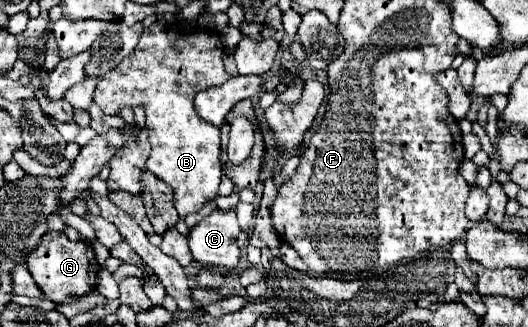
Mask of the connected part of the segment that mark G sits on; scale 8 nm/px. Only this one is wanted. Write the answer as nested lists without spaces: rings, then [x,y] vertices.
[[[47,232],[45,240],[41,240],[37,250],[33,250],[33,256],[29,256],[27,268],[31,270],[43,294],[55,304],[63,304],[69,296],[83,296],[91,292],[99,272],[99,264],[95,260],[93,250],[81,240],[71,242],[63,232]]]

